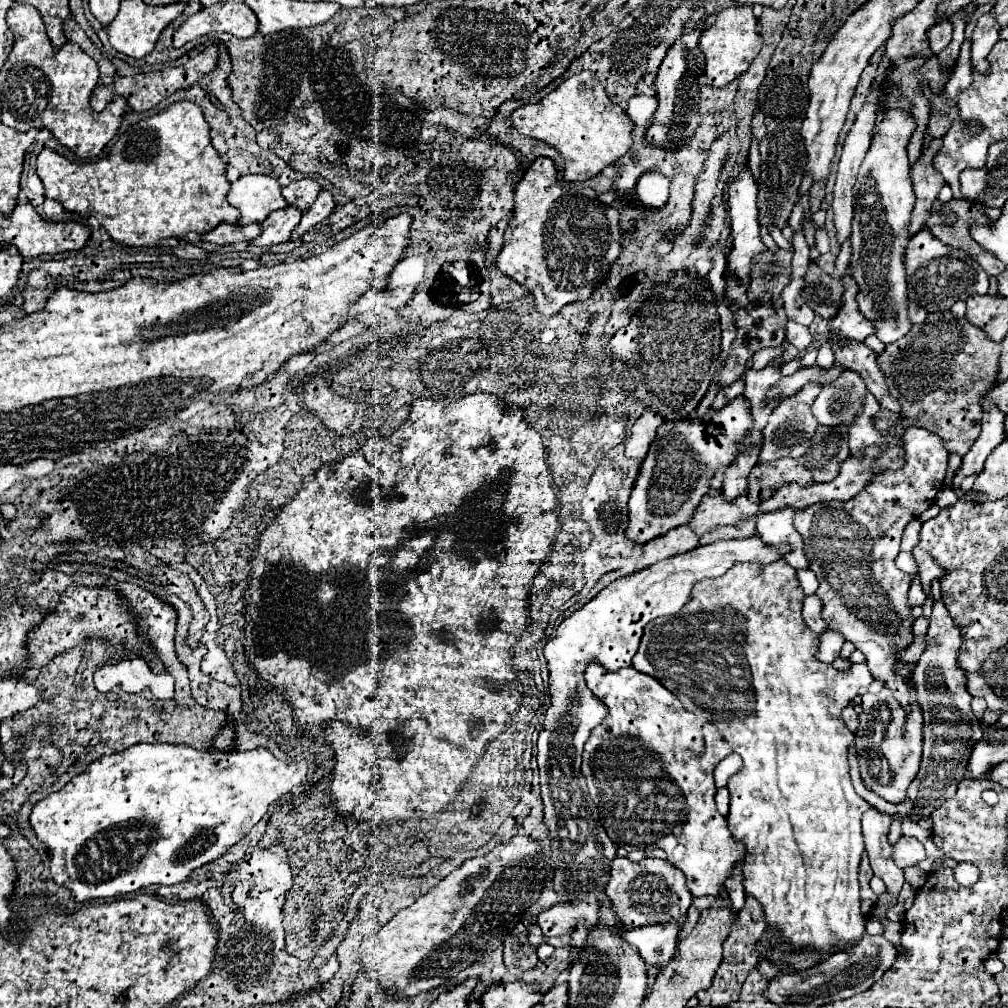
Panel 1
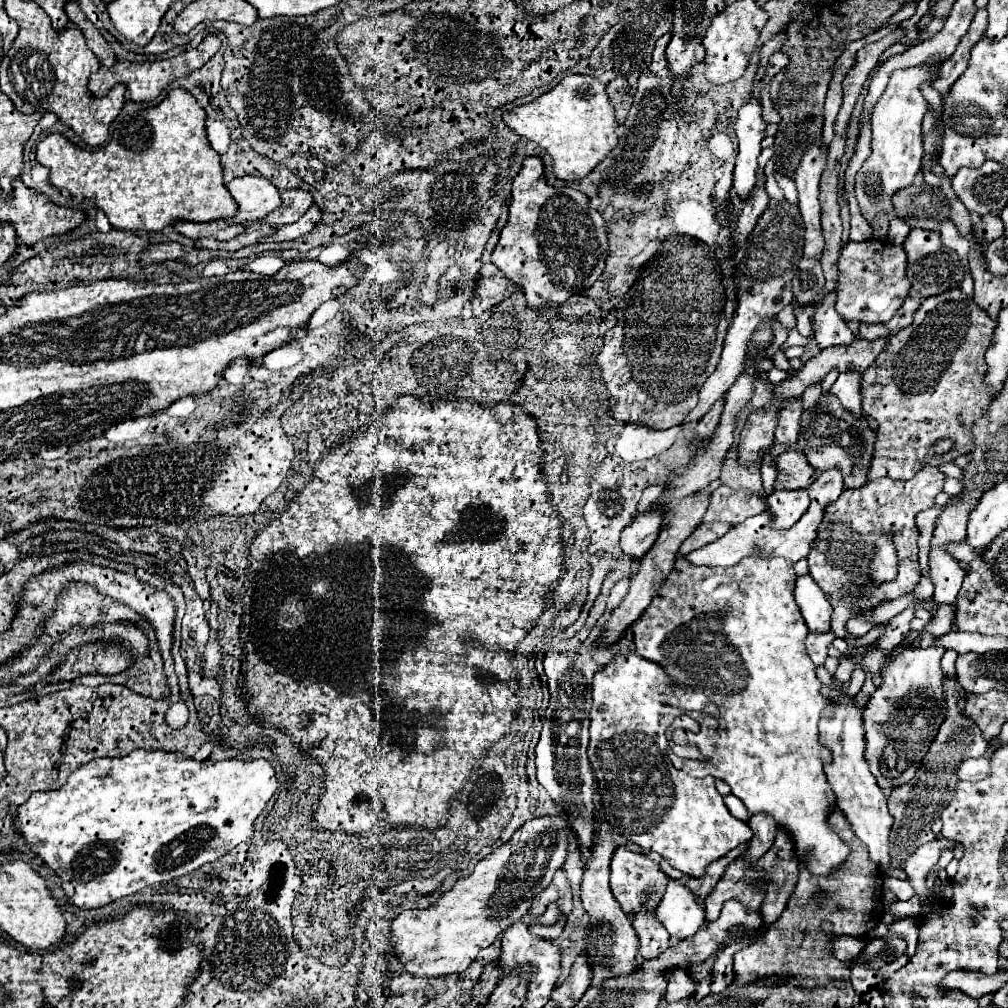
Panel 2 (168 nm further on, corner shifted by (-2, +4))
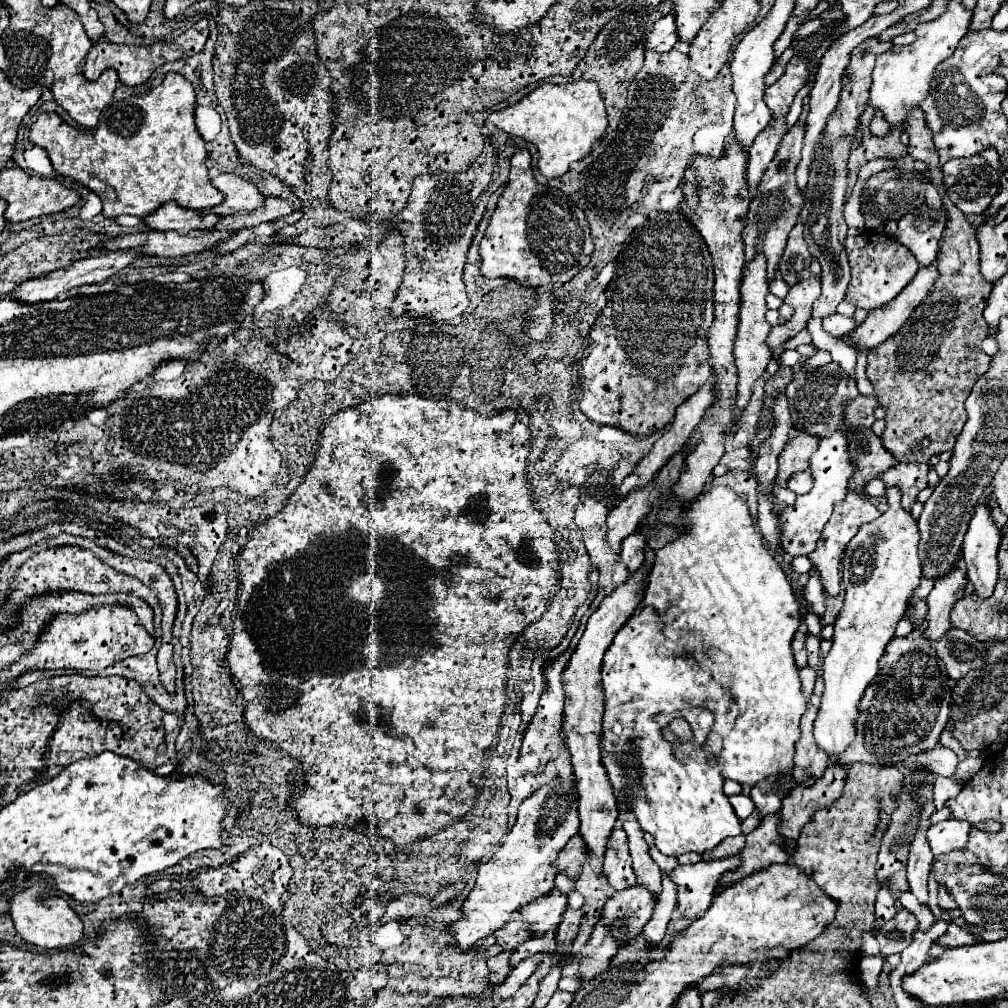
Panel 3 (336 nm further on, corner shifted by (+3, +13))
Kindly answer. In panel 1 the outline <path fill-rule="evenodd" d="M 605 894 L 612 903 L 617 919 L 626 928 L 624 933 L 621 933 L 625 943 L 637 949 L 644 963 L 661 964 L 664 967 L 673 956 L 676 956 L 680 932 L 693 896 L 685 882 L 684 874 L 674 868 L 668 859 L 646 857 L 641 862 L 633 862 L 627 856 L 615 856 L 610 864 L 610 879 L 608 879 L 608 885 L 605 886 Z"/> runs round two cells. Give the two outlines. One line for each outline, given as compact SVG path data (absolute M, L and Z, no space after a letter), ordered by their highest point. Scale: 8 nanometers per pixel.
M618 855L610 864L610 879L605 886L605 894L612 903L617 919L627 929L668 923L671 920L683 925L693 898L684 874L674 868L668 859L646 857L641 862L633 862L627 856Z
M676 920L668 923L648 924L634 929L625 929L621 935L625 943L637 949L644 963L661 964L664 967L676 956L682 925Z

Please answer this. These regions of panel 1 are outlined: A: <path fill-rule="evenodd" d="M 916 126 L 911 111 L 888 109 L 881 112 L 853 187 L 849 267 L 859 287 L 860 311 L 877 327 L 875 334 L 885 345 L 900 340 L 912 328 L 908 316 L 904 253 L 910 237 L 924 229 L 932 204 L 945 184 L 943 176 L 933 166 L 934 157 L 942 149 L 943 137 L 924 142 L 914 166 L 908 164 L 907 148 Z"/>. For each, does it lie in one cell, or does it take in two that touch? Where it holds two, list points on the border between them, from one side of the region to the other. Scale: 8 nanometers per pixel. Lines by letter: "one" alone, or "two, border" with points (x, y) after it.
A: two, border (911, 167), (909, 175), (915, 198), (913, 210), (908, 220), (907, 233), (911, 236)

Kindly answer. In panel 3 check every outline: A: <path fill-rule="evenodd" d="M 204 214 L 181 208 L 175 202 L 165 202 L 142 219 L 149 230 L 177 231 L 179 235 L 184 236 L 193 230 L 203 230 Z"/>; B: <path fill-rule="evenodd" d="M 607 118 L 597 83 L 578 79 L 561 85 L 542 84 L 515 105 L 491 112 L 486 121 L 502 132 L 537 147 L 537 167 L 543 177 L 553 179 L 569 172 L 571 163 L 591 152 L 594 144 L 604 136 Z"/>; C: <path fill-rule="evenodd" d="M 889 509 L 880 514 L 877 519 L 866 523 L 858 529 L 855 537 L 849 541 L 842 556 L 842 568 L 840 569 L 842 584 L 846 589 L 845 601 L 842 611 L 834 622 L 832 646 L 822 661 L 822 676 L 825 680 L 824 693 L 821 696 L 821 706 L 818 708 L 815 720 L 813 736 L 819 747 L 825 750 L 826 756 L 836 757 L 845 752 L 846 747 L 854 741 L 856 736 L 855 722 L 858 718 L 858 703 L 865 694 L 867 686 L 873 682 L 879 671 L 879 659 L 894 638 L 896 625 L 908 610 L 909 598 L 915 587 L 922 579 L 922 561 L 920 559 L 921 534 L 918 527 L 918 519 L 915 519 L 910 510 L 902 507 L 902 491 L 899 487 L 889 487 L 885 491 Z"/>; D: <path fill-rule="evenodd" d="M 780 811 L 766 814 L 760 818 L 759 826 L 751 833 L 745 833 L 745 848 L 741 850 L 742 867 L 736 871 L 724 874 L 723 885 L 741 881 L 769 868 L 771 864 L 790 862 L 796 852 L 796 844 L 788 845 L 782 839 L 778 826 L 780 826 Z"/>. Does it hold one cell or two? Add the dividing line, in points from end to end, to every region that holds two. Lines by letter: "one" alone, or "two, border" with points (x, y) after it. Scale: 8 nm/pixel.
A: one
B: one
C: one
D: one

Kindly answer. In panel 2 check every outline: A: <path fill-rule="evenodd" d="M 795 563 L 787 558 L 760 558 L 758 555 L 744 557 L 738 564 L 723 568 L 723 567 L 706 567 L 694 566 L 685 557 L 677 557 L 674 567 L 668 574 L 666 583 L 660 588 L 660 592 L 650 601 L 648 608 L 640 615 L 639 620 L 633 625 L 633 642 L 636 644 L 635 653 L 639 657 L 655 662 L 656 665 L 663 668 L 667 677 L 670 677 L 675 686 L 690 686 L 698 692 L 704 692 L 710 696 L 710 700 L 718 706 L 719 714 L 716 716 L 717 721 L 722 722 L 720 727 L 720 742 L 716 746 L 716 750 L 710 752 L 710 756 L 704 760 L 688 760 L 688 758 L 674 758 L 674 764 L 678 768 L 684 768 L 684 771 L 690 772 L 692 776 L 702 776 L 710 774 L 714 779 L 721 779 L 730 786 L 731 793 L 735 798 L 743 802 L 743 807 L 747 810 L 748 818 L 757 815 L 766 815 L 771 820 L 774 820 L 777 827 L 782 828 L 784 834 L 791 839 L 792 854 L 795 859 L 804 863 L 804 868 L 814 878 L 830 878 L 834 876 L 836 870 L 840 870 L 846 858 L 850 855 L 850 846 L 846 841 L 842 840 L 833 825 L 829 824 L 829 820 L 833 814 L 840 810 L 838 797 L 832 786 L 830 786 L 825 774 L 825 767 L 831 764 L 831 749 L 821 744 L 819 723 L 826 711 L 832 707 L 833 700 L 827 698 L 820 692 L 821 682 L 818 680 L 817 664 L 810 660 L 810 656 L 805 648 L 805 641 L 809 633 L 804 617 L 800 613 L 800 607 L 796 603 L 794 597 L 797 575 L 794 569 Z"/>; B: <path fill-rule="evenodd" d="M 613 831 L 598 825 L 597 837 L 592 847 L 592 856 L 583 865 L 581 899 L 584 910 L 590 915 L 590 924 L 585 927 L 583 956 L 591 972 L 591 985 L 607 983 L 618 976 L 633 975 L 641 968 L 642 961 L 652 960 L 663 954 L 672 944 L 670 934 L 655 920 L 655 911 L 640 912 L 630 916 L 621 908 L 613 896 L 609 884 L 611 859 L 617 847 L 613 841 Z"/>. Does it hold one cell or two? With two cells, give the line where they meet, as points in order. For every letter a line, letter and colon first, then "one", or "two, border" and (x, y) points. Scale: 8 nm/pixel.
A: one
B: two, border (632, 916), (630, 920), (638, 939), (637, 955), (642, 960)

